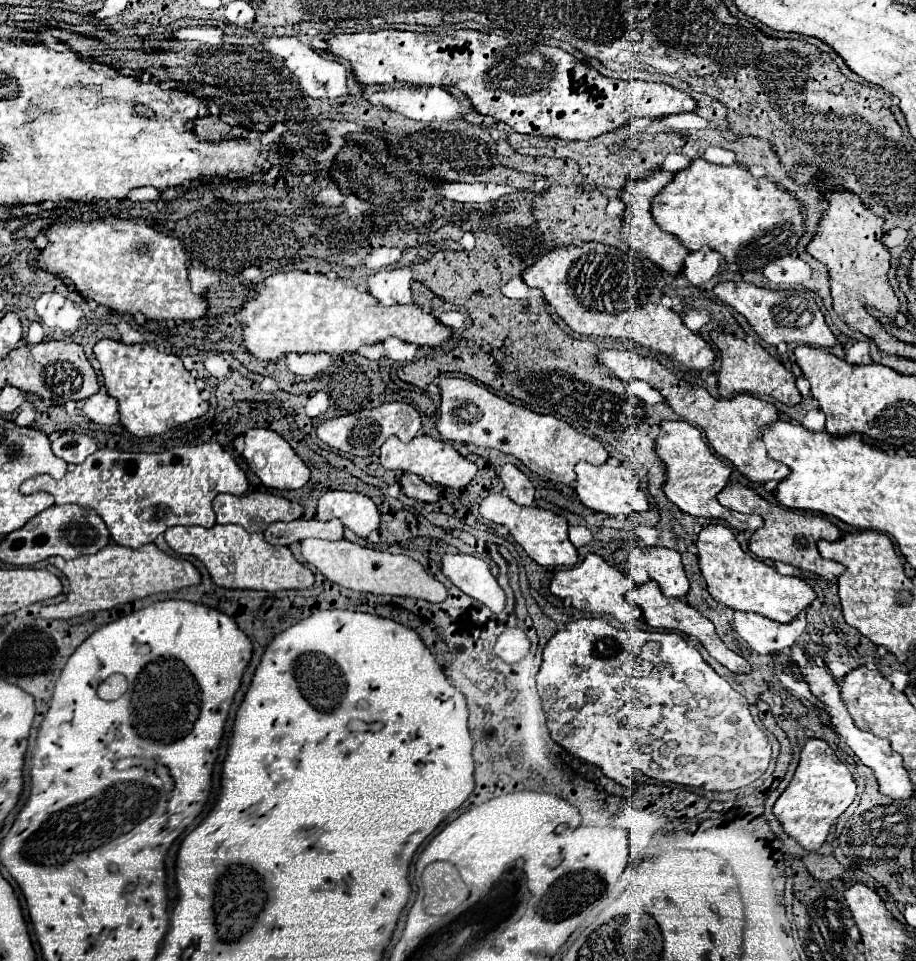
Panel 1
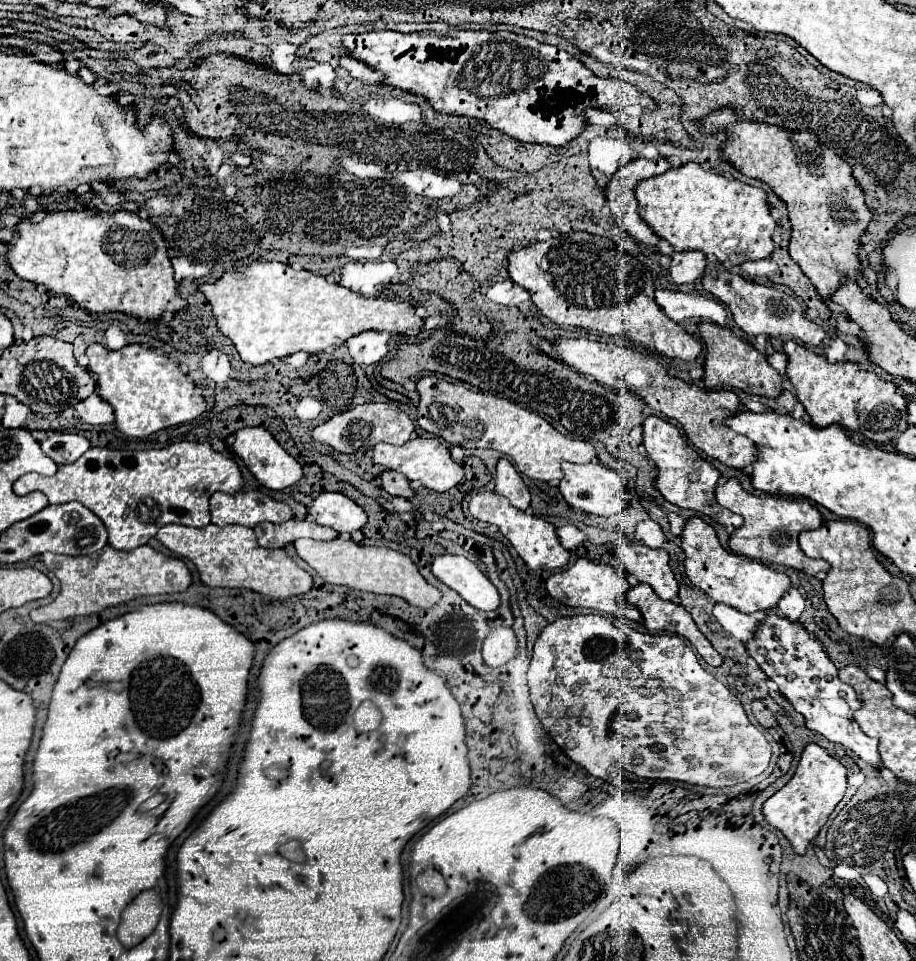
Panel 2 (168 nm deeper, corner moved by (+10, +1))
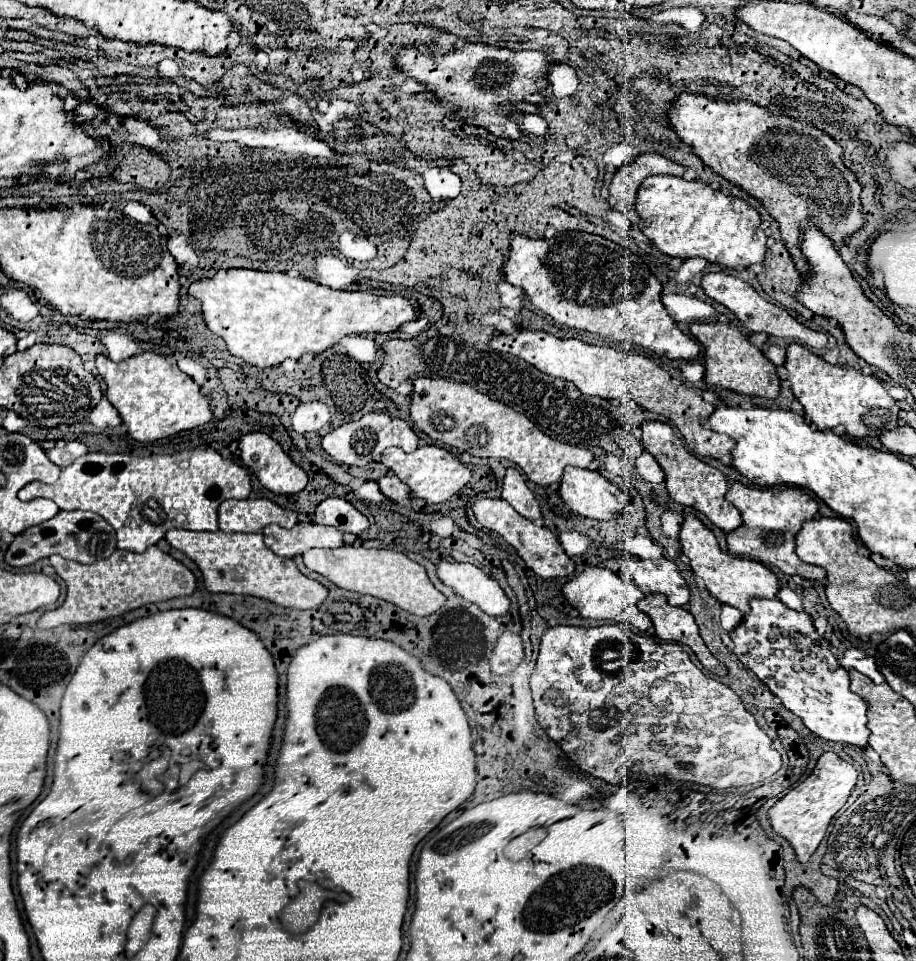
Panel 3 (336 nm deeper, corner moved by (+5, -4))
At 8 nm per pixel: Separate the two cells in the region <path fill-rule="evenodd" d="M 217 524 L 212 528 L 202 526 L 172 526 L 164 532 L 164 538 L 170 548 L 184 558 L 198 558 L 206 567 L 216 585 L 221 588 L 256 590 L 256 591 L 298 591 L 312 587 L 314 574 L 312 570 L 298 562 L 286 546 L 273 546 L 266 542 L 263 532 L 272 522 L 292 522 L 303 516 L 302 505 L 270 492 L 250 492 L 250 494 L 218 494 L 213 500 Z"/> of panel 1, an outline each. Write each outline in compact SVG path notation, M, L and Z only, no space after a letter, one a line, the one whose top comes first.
M250 492L250 494L218 494L213 500L217 524L236 524L250 533L263 533L272 522L292 522L303 516L302 505L270 492Z
M215 524L212 528L202 526L172 526L164 532L164 538L170 548L184 558L193 556L198 558L206 567L216 585L221 588L256 590L256 591L298 591L312 587L314 574L312 570L298 562L286 546L273 546L266 542L263 533L250 533L236 524Z

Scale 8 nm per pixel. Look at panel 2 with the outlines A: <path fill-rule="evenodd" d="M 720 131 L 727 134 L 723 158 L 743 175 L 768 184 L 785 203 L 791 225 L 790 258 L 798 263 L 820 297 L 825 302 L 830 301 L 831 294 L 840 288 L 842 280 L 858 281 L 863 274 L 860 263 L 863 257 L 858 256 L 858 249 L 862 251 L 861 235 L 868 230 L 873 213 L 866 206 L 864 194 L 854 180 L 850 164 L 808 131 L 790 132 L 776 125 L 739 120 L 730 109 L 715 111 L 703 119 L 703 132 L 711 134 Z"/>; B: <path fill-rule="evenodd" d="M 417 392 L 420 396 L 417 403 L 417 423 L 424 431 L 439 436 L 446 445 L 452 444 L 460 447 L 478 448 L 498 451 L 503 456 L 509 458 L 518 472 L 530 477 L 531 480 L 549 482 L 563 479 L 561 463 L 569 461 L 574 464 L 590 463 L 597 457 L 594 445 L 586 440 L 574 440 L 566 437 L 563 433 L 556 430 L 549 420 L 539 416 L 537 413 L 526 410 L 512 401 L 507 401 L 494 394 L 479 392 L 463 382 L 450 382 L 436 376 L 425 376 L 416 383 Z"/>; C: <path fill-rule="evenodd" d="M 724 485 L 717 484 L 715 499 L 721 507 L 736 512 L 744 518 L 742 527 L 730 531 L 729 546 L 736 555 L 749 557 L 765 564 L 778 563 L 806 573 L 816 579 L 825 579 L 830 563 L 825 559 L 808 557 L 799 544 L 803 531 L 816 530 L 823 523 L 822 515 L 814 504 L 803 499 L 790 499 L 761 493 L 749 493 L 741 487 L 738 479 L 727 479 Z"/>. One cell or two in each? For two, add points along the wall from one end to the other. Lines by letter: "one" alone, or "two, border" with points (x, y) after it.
A: one
B: one
C: one

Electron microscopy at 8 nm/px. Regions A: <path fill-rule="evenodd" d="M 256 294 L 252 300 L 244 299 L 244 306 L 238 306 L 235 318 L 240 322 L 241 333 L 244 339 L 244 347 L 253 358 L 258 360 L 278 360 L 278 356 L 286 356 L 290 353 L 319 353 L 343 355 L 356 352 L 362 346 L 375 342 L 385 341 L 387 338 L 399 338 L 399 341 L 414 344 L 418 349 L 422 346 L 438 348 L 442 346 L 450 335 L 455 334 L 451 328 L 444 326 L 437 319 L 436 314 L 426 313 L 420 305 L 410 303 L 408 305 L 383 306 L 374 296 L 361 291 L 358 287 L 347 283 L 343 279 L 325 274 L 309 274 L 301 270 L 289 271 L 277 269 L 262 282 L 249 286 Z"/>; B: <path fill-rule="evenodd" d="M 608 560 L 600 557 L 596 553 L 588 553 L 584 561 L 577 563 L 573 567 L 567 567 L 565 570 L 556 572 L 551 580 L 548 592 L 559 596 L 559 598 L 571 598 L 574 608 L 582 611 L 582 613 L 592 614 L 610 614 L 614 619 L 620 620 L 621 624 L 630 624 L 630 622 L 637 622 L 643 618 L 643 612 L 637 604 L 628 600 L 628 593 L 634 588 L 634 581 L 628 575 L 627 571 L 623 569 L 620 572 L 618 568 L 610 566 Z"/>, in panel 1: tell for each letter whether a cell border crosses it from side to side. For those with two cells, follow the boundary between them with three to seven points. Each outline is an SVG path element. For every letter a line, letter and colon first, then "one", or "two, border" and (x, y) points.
A: one
B: one

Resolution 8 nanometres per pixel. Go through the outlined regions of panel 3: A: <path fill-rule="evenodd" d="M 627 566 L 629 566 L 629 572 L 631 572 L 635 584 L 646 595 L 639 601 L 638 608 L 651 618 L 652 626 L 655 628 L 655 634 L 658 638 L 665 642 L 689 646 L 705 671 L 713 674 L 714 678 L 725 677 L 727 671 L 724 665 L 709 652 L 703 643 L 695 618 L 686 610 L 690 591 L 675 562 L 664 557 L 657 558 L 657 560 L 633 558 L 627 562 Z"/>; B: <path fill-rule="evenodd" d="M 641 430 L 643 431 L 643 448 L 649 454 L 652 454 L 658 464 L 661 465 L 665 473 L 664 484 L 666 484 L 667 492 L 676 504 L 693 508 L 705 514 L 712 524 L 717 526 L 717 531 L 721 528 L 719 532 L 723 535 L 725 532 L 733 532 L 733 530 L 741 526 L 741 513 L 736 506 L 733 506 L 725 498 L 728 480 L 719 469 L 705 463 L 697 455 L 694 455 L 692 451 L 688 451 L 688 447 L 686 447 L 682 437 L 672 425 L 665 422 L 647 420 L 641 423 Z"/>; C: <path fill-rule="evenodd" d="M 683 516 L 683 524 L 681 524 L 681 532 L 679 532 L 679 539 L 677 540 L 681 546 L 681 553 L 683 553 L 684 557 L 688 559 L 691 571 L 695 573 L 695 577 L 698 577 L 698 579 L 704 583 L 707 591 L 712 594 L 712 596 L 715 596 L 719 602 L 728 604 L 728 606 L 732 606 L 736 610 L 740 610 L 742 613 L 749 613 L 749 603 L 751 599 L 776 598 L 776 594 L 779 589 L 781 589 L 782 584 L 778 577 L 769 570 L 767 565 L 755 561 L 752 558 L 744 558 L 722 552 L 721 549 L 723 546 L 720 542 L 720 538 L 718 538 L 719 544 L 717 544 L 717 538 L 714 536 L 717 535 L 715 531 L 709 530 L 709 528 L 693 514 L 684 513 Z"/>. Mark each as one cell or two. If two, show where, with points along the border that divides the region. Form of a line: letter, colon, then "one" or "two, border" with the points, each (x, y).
A: two, border (646, 595), (661, 593), (672, 605), (685, 607)
B: one
C: one

